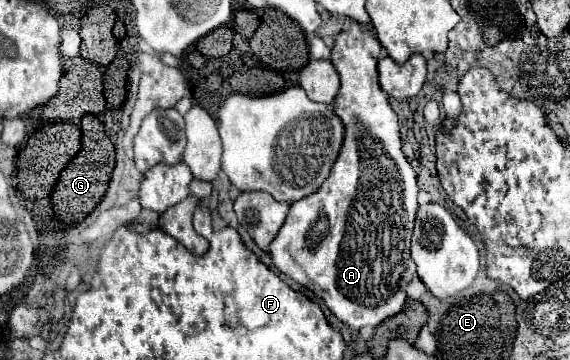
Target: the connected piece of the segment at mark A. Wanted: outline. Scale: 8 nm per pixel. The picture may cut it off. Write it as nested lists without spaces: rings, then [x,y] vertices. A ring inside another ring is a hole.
[[[350,22],[350,26],[334,38],[332,64],[338,70],[342,82],[334,102],[334,112],[342,118],[346,128],[344,146],[338,154],[338,160],[332,166],[330,176],[324,180],[318,192],[290,206],[284,226],[270,244],[270,258],[274,266],[292,280],[304,284],[314,294],[318,294],[342,322],[356,330],[364,326],[378,326],[386,318],[396,316],[406,302],[406,286],[416,276],[416,264],[410,258],[410,238],[414,230],[414,218],[418,212],[416,172],[402,154],[396,112],[390,108],[388,98],[378,86],[376,64],[380,50],[382,46],[376,34],[362,32],[358,22]]]

